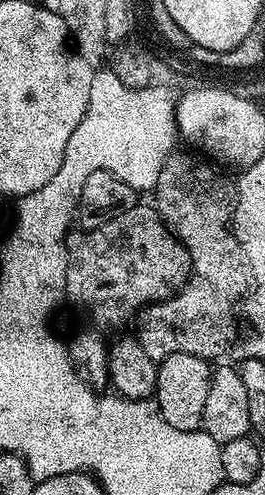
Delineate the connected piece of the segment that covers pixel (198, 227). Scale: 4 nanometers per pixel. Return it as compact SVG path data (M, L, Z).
M173 153L165 161L161 169L161 177L157 177L153 203L169 224L173 234L191 254L191 277L186 285L175 292L170 299L143 308L137 319L137 324L139 323L137 338L141 349L145 349L145 353L149 353L149 357L156 361L169 357L173 353L193 353L193 357L211 361L214 360L214 355L221 354L235 339L235 306L238 303L240 306L241 300L248 294L249 271L245 266L241 245L234 231L231 230L232 184L230 187L226 177L219 172L222 170L212 165L206 158L195 153L179 154Z

